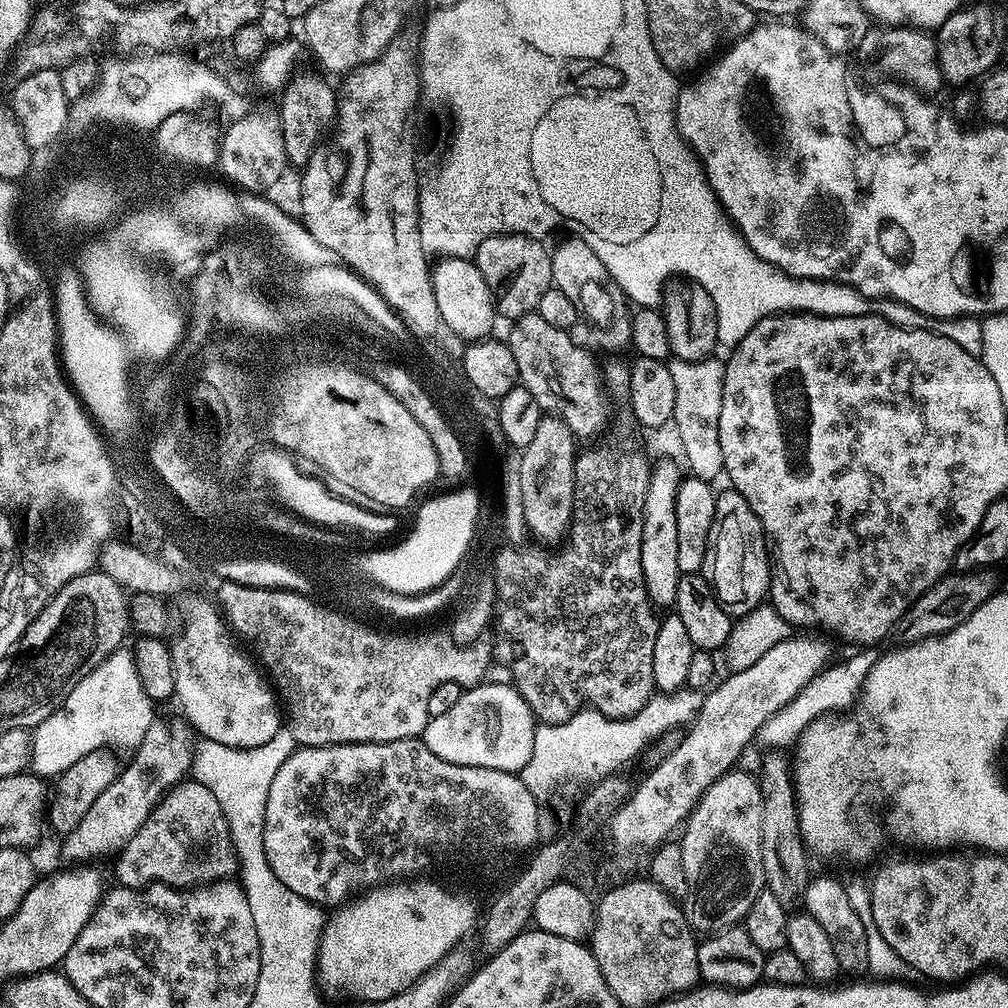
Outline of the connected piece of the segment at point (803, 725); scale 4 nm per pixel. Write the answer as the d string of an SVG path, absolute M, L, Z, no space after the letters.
M864 646L859 650L861 652L856 652L853 656L846 657L845 660L838 661L837 659L831 663L820 675L813 678L790 703L782 706L778 714L766 718L766 722L762 722L758 730L755 743L766 744L768 745L766 747L778 750L788 750L784 749L788 747L791 749L816 721L851 709L861 699L864 684L878 663L878 656L872 653L871 647Z

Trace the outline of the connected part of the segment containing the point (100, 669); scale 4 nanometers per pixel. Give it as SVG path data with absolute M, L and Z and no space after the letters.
M131 651L111 652L97 668L90 670L90 674L86 674L86 678L82 678L82 682L78 682L78 686L74 686L74 690L70 690L63 705L56 708L54 714L50 714L50 718L35 725L30 736L32 742L31 771L41 778L55 778L70 766L74 766L78 758L91 752L109 750L108 748L134 750L142 742L146 730L150 730L154 719L152 708L154 708L154 701L146 694L146 690L142 690L142 682L138 682L138 670L134 666Z

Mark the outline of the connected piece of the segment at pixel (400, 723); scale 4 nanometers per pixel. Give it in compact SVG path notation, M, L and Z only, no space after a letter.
M229 582L220 586L215 597L219 611L229 629L245 645L248 643L252 647L251 655L262 665L278 693L286 727L297 745L306 748L420 738L430 719L428 703L434 686L442 686L442 682L458 682L462 690L473 688L485 683L487 676L484 675L488 667L494 664L494 644L491 639L481 638L461 646L455 639L452 641L440 632L424 632L420 637L383 636L359 624L358 619L351 615L308 602L299 591L251 588L250 585Z

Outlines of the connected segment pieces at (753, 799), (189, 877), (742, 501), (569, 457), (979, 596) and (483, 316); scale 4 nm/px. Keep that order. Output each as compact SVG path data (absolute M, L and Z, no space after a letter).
M741 770L722 774L702 794L696 809L688 815L683 825L684 837L678 840L682 850L682 866L686 866L688 889L682 897L684 917L700 934L719 932L722 928L739 925L745 914L754 906L754 898L765 891L762 866L762 802L763 794L755 775Z
M194 778L175 784L160 800L160 804L142 822L134 838L125 840L118 852L116 876L126 888L143 890L154 884L192 890L218 880L235 877L238 855L218 798Z
M734 490L727 491L721 491L716 497L716 526L710 541L710 568L712 564L710 583L712 589L716 591L716 597L720 599L721 606L729 616L739 618L765 603L772 583L773 565L770 563L770 544L764 535L764 527L758 514L754 514L754 510L750 510L750 502L746 502L746 498L742 498L742 494L738 494Z
M545 415L538 422L538 430L534 434L534 439L530 446L526 446L520 453L520 466L518 473L523 477L524 500L521 503L527 504L525 512L528 520L531 521L527 526L527 531L533 533L540 540L552 544L555 540L560 540L569 535L570 529L574 524L574 513L578 507L578 497L576 494L576 457L578 455L577 437L573 436L572 431L557 416Z
M977 570L974 572L967 572L965 574L949 574L945 576L943 580L939 580L934 586L930 586L930 590L923 592L923 594L918 597L918 599L908 607L908 609L906 609L906 611L902 614L902 618L898 618L898 622L892 628L890 633L890 640L893 640L893 645L907 646L909 644L917 644L923 640L931 640L933 636L940 636L943 632L954 630L954 626L964 624L966 622L966 618L970 618L974 614L974 610L978 610L982 606L982 602L986 602L988 599L990 599L990 597L992 597L994 594L994 591L997 589L998 585L996 585L996 576L994 573L995 571L992 570Z
M459 256L440 258L430 268L432 293L436 299L438 314L442 314L442 322L446 322L449 333L454 337L461 336L464 342L471 342L487 337L492 328L494 317L494 301L488 284L471 259Z

